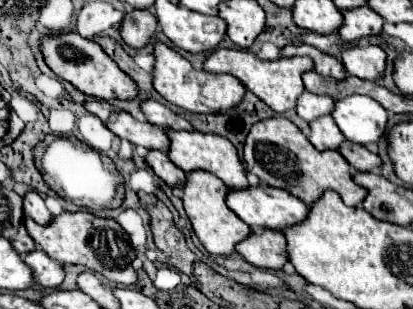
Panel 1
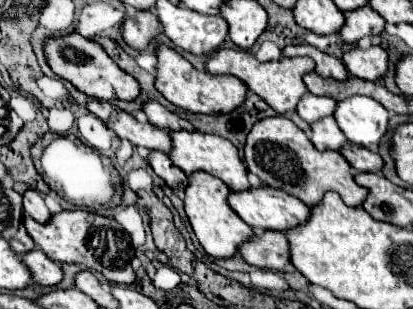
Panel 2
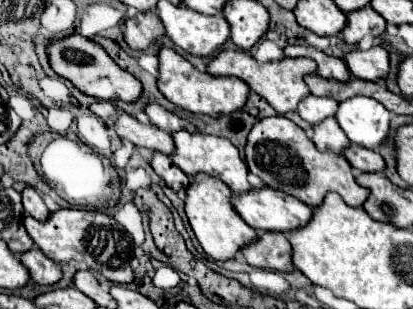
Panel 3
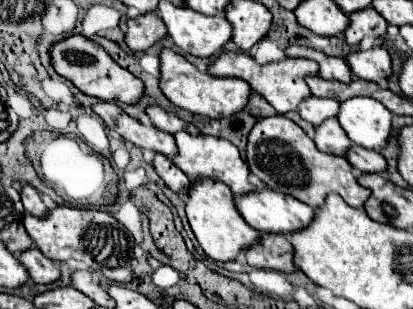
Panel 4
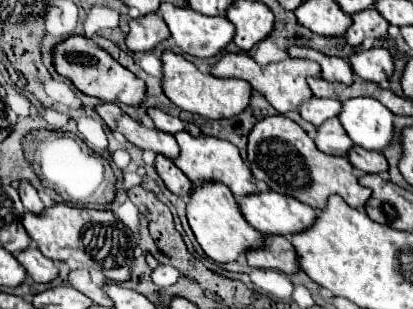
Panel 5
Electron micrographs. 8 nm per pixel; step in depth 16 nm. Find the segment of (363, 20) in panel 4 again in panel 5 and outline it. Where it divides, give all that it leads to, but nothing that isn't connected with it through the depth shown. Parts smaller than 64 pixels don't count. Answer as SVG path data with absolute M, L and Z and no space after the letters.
M368 8L364 12L356 12L352 18L352 26L346 30L344 38L350 46L360 46L364 38L384 38L388 34L388 22L376 12L376 8Z

